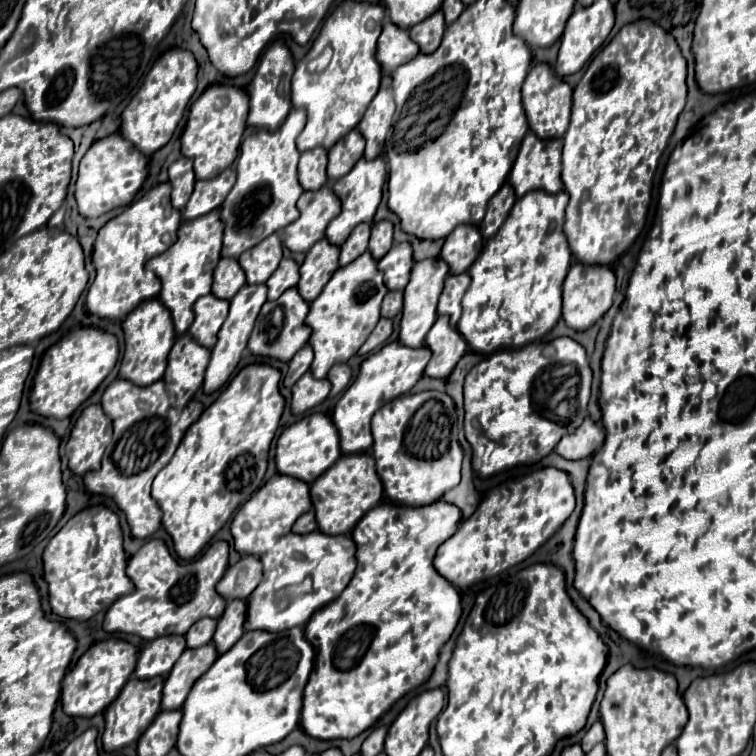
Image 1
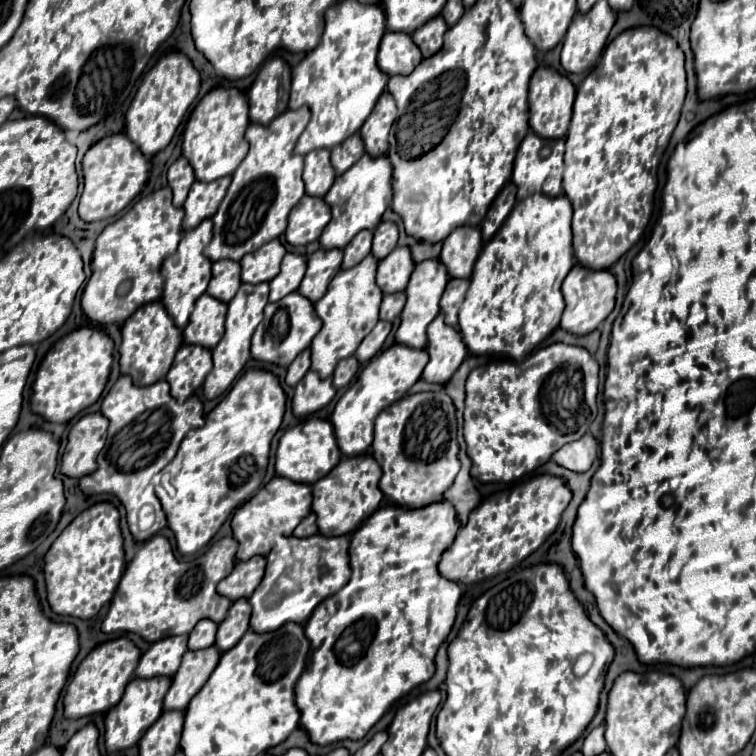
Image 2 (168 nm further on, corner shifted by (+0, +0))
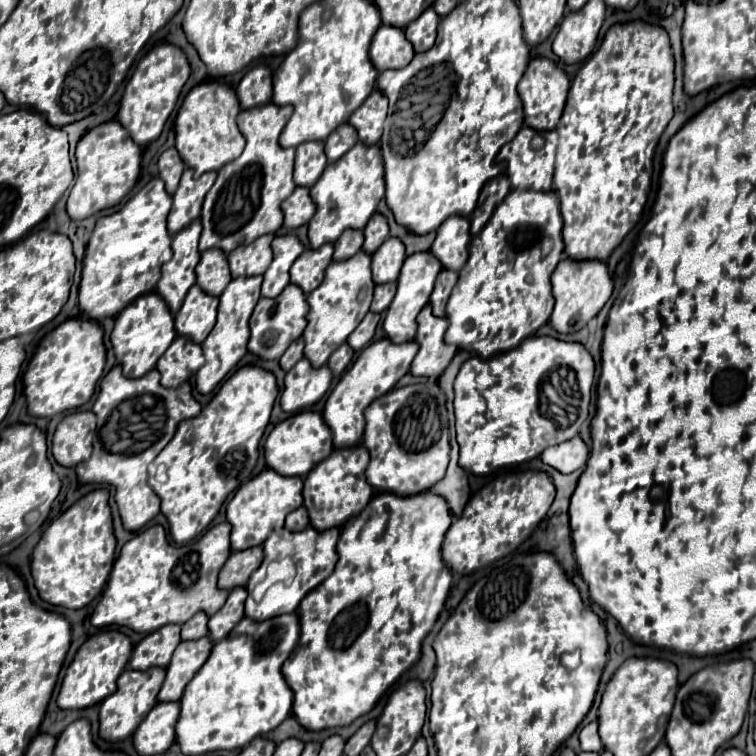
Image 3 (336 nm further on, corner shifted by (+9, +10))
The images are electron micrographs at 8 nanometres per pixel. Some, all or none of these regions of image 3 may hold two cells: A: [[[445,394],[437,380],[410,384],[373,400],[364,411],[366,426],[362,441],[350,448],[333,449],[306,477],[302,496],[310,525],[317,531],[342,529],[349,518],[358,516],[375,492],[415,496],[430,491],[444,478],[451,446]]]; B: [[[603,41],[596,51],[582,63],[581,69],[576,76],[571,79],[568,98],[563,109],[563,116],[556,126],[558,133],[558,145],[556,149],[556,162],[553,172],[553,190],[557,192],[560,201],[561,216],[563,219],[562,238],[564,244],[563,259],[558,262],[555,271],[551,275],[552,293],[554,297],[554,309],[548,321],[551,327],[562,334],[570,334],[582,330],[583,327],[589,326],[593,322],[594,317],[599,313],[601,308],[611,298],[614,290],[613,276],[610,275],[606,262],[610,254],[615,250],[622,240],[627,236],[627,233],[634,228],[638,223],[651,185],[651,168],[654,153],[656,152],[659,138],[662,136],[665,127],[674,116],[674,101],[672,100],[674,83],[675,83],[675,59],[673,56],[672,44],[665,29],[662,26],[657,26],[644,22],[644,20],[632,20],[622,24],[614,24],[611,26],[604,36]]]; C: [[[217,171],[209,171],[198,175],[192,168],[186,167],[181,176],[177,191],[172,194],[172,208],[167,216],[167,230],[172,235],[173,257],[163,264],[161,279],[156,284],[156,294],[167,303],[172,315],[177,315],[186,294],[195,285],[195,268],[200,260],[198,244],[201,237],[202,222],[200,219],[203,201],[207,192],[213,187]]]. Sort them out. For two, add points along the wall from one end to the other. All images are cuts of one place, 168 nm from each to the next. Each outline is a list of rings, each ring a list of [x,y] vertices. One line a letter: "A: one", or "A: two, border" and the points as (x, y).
A: two, border (361, 442), (369, 454), (364, 476), (375, 491)
B: two, border (564, 256), (573, 259), (599, 259), (604, 261)
C: two, border (199, 217), (197, 216), (172, 235)

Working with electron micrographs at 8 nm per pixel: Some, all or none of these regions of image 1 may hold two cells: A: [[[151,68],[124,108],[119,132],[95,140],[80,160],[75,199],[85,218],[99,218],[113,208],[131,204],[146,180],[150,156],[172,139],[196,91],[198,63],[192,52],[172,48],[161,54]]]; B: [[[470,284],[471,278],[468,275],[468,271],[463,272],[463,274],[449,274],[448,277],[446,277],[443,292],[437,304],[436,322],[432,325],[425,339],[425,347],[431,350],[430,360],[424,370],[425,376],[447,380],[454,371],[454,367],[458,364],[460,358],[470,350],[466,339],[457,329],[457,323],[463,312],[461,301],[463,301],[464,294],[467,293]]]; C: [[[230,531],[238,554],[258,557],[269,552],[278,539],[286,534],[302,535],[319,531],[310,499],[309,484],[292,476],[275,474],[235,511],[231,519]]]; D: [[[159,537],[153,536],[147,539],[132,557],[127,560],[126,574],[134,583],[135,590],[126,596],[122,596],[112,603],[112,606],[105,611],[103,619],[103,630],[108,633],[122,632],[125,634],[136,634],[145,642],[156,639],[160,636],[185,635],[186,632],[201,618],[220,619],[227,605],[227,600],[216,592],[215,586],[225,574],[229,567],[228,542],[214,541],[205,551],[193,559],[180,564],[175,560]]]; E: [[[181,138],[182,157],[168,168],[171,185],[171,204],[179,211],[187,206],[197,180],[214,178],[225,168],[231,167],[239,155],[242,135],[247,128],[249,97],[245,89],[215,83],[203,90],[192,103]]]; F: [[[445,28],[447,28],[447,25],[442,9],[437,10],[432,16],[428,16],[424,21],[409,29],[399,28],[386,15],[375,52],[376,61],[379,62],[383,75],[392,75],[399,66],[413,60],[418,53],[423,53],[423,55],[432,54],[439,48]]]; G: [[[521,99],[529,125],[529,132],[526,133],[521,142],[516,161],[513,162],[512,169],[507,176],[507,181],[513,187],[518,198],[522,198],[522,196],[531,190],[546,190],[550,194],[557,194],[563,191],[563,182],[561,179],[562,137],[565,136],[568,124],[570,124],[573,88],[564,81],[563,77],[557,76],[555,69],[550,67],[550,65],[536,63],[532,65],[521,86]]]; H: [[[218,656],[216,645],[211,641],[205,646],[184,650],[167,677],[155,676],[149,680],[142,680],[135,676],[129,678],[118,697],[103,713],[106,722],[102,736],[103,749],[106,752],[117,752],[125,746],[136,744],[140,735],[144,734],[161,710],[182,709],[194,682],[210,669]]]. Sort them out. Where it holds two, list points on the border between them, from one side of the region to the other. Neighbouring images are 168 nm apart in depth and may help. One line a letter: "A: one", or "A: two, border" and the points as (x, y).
A: two, border (118, 134), (134, 146), (149, 157)
B: two, border (437, 315), (446, 314), (449, 317), (450, 323), (456, 327)
C: two, border (312, 509), (306, 511), (291, 526), (291, 532)
D: one
E: two, border (182, 156), (188, 157), (192, 161), (193, 173), (197, 179)
F: two, border (409, 29), (408, 35), (420, 52)
G: two, border (529, 131), (533, 131), (544, 139), (556, 137), (561, 139)
H: two, border (165, 677), (160, 698), (161, 709)

